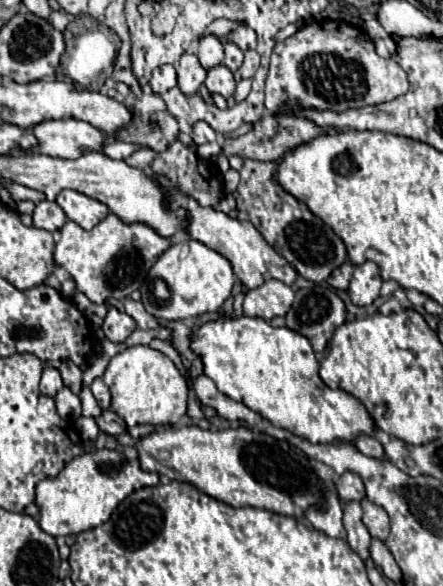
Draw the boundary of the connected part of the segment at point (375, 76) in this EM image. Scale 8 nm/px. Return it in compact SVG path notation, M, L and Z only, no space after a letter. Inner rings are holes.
M326 20L304 26L276 44L266 78L266 108L270 114L280 116L294 116L294 106L344 112L390 102L406 94L408 86L406 72L394 60L380 58L374 50L374 42L362 28L348 22ZM282 102L290 102L290 110L282 110Z

